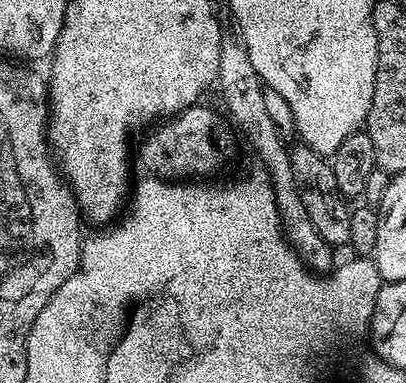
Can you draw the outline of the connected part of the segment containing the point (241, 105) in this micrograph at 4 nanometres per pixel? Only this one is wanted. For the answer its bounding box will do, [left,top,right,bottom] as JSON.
[217,28,333,271]

